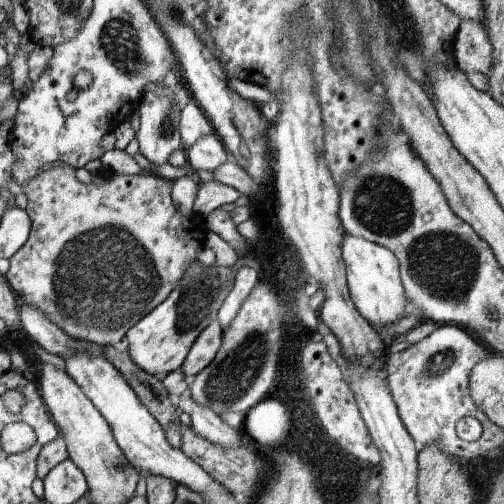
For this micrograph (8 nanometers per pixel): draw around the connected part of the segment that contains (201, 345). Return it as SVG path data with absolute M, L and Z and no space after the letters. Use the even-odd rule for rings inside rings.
M214 319L194 341L181 366L186 376L194 376L204 370L214 360L218 349L223 343L223 330Z

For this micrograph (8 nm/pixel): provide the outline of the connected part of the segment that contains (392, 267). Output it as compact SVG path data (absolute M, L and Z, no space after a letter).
M344 235L341 253L345 262L347 285L358 312L375 328L390 328L405 316L407 296L399 275L396 255L369 240Z

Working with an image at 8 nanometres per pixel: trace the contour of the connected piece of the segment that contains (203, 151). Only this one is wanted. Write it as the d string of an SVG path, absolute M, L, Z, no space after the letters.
M214 131L201 136L201 139L196 140L195 144L184 149L186 162L190 163L196 171L209 170L212 172L220 165L226 164L230 158L223 142Z

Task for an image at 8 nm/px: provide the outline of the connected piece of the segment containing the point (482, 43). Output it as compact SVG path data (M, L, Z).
M462 21L451 52L456 66L465 73L488 75L493 69L493 44L481 24Z

